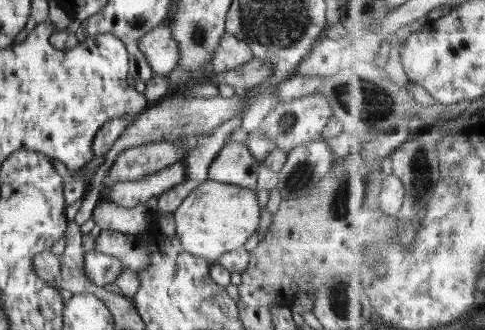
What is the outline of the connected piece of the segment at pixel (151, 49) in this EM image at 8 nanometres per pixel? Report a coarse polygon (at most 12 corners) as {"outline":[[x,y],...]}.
{"outline":[[168,23],[138,41],[153,74],[169,74],[180,48]]}

